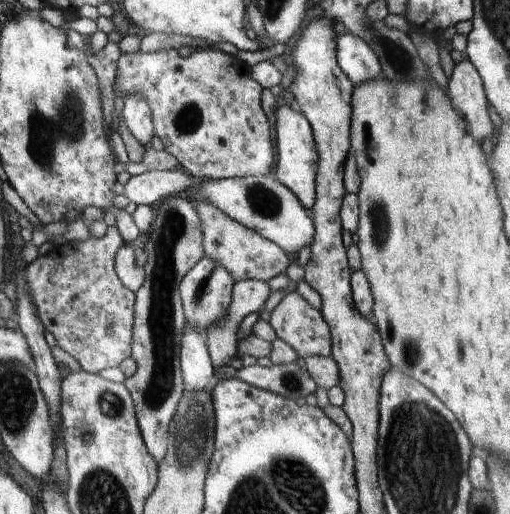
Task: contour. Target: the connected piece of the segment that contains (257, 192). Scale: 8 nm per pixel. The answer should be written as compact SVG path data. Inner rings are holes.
M246 176L245 178L226 178L219 180L210 179L205 180L198 187L200 187L200 196L196 195L197 197L205 200L205 202L209 202L209 204L213 204L213 206L217 206L229 218L236 219L237 222L244 224L251 230L258 231L266 239L272 239L290 258L294 257L293 252L297 252L301 246L314 241L313 234L316 234L316 230L313 230L313 222L305 214L303 204L299 204L296 194L278 179L273 180L273 177L270 176Z

